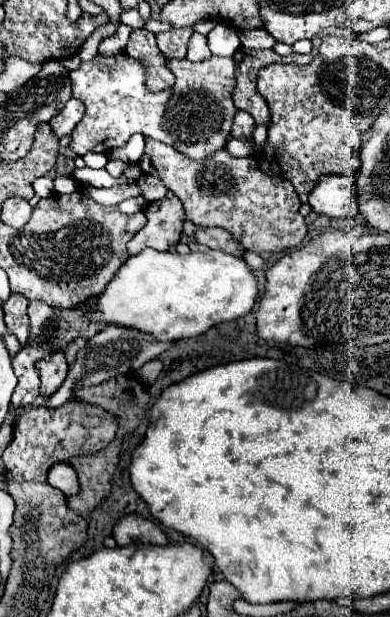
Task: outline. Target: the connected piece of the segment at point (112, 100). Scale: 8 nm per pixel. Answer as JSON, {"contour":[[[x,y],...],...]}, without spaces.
{"contour":[[[117,53],[113,57],[95,55],[91,61],[83,61],[75,71],[71,71],[73,97],[85,105],[85,115],[73,131],[71,149],[77,155],[85,155],[89,151],[107,153],[111,149],[123,147],[135,133],[141,133],[147,139],[159,139],[175,151],[187,155],[189,159],[205,159],[225,147],[229,141],[229,131],[237,107],[233,105],[231,91],[235,89],[235,63],[233,59],[211,57],[201,63],[193,63],[187,59],[169,59],[167,69],[175,75],[173,87],[167,91],[147,91],[147,69],[137,59],[131,59],[127,53]]]}

